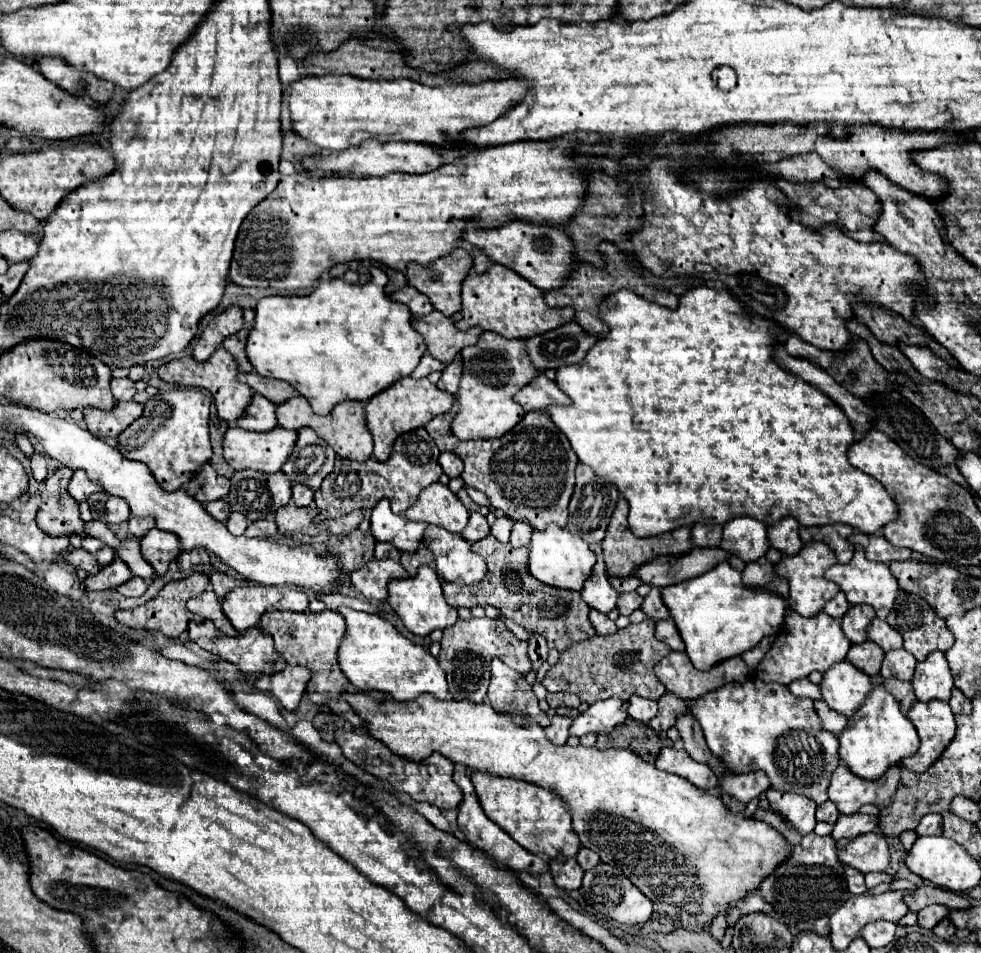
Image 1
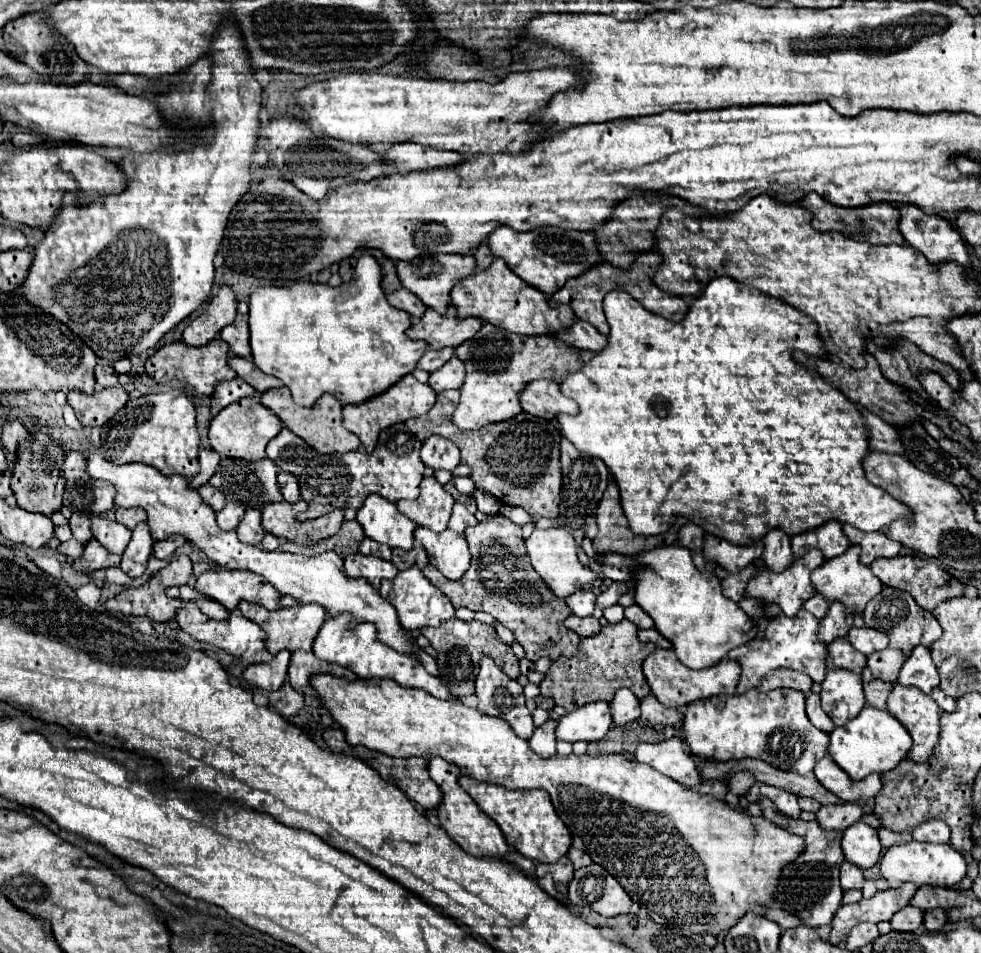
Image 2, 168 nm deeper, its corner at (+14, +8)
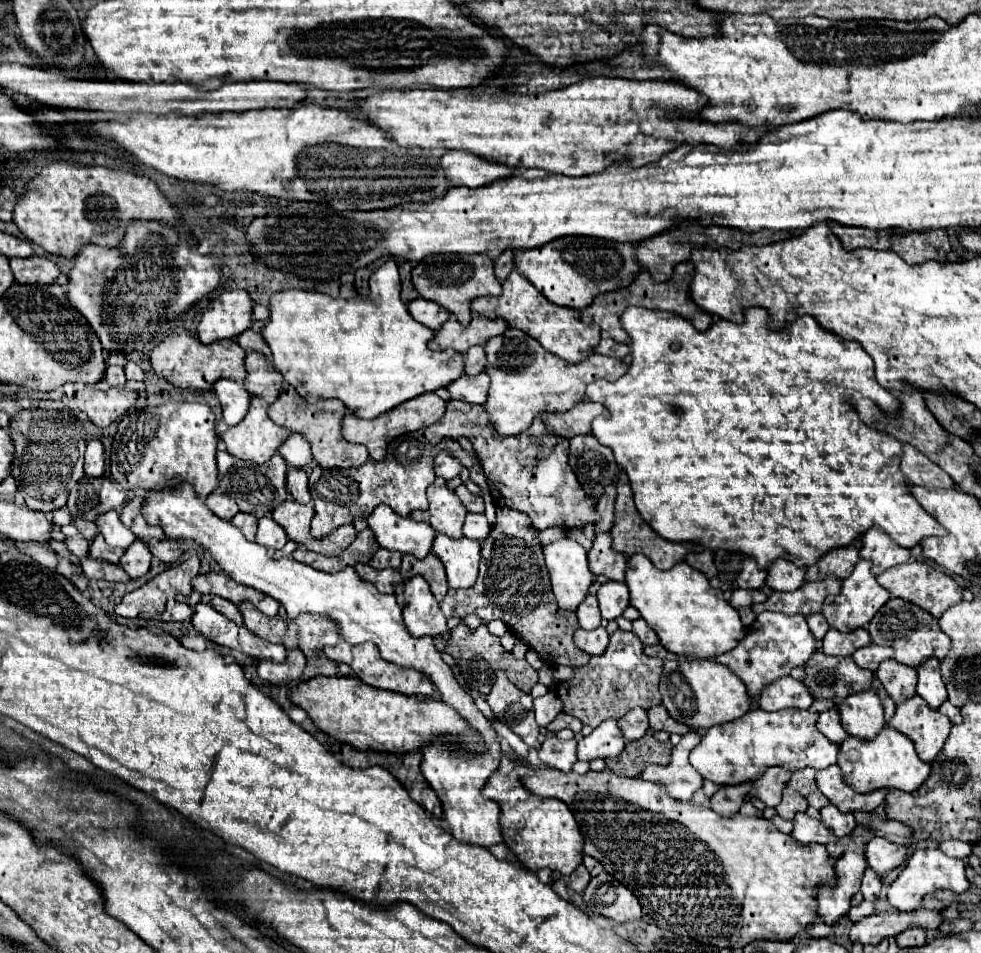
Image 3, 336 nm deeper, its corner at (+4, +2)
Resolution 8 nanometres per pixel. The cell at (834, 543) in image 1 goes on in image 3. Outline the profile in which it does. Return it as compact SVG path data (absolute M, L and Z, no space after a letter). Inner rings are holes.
M858 538L848 546L830 550L816 564L806 568L806 580L824 578L824 574L836 574L836 578L840 578L840 580L846 578L848 574L852 574L856 562L860 560L858 550L860 550L860 540Z

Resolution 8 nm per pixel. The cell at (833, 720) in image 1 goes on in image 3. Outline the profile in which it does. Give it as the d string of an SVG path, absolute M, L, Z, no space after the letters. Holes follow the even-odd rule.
M836 708L820 712L816 726L828 740L832 740L836 744L840 744L840 742L844 742L848 738L848 732L840 726L840 716L836 714Z

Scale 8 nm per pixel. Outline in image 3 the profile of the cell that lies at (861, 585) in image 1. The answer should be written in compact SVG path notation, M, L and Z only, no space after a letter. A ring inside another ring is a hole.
M860 560L856 566L854 566L854 572L842 580L842 588L840 588L840 594L836 596L828 596L822 604L822 614L828 618L828 624L840 632L848 632L848 630L856 630L860 626L866 626L872 616L888 602L890 598L890 592L886 588L882 588L874 574L870 572L870 566L872 562L870 560Z

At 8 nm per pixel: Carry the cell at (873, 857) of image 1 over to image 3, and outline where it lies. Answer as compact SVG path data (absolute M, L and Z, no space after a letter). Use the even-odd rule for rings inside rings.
M870 838L870 842L864 848L864 856L868 866L882 878L884 874L898 868L906 856L906 848L894 842L888 842L886 838Z

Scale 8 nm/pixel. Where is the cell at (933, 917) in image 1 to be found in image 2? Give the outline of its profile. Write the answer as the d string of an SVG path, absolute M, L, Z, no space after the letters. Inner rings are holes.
M906 906L892 916L892 920L890 920L892 930L896 930L896 932L916 932L922 926L922 916L924 916L924 912L920 908Z

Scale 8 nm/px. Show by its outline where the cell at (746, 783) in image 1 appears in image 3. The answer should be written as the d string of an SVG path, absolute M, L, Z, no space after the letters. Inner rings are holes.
M780 766L768 768L758 780L752 782L752 800L760 800L766 806L778 806L782 788L792 776L790 770L784 770Z

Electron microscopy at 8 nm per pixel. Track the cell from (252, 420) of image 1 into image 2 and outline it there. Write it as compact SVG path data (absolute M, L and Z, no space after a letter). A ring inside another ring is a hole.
M240 378L224 380L222 384L216 384L212 392L212 408L210 408L212 416L216 416L222 408L230 406L232 402L238 402L242 398L252 398L254 394L256 394L254 388L250 388L250 384L246 384Z

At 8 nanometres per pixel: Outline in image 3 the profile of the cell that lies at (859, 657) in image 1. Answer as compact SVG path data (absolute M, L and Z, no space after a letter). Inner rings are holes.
M816 652L810 662L806 662L804 670L808 674L804 678L804 684L810 688L814 698L844 698L848 694L868 690L874 678L874 672L860 668L850 656L826 656L824 652Z

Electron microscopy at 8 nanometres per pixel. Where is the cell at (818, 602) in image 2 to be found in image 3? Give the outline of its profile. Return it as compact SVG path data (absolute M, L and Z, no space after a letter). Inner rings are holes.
M816 612L816 614L810 614L808 616L808 626L810 626L810 630L812 630L812 634L818 638L818 640L822 640L824 636L826 636L826 632L828 632L828 622L826 622L826 618L824 618L824 614L820 614L820 612Z

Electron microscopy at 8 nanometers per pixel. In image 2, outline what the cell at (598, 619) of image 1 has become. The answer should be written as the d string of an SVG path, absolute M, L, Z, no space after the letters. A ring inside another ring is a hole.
M570 614L566 620L564 620L566 628L570 628L572 632L576 632L578 636L582 638L588 638L588 636L594 636L600 632L600 622L594 618L594 616L586 616L586 618L578 618L574 614Z

